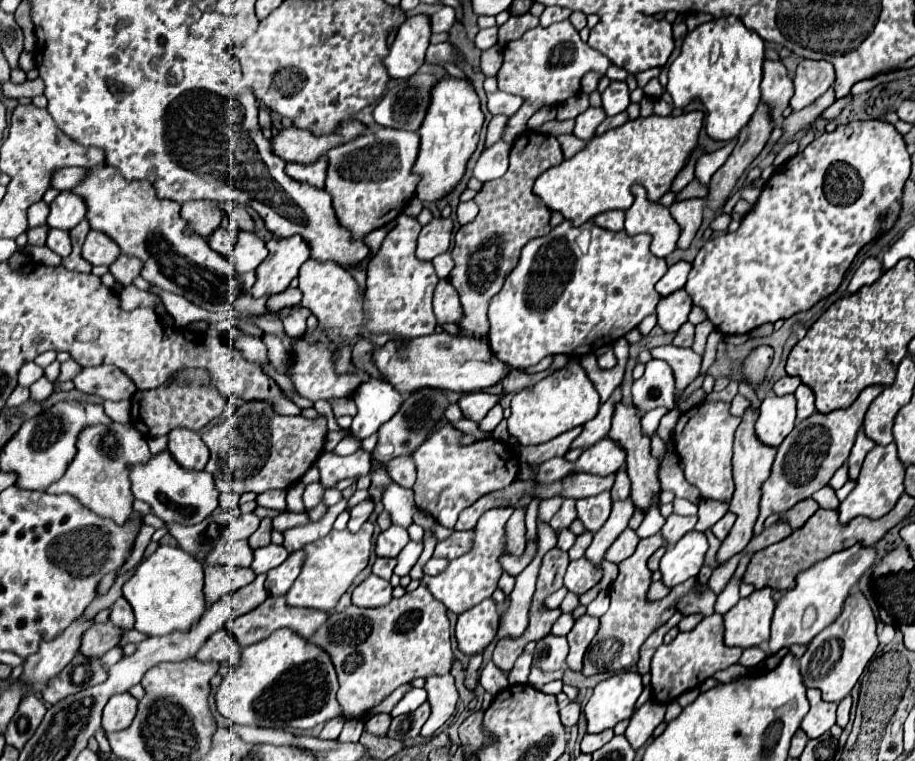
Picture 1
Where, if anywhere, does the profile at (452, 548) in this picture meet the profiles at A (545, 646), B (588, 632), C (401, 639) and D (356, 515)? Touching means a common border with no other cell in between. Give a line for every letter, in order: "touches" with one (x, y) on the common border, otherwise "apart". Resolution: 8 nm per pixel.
A: apart
B: apart
C: apart
D: apart

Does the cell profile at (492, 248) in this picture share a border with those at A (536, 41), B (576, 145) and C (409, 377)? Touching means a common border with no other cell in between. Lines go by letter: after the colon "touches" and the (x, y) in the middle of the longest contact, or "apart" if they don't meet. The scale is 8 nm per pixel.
A: touches (518, 136)
B: touches (560, 147)
C: touches (468, 336)

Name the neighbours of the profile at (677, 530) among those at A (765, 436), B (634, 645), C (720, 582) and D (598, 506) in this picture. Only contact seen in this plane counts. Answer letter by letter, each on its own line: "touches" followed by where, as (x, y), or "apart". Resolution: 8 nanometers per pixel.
A: apart
B: touches (662, 537)
C: apart
D: apart

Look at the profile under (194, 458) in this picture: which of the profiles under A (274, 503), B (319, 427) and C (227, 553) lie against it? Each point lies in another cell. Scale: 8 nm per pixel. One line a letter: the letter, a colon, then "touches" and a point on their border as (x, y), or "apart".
A: apart
B: touches (207, 448)
C: apart

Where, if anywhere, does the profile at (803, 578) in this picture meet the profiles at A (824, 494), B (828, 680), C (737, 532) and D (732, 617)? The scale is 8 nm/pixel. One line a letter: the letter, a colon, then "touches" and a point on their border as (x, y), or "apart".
A: apart
B: touches (832, 622)
C: apart
D: touches (770, 623)

